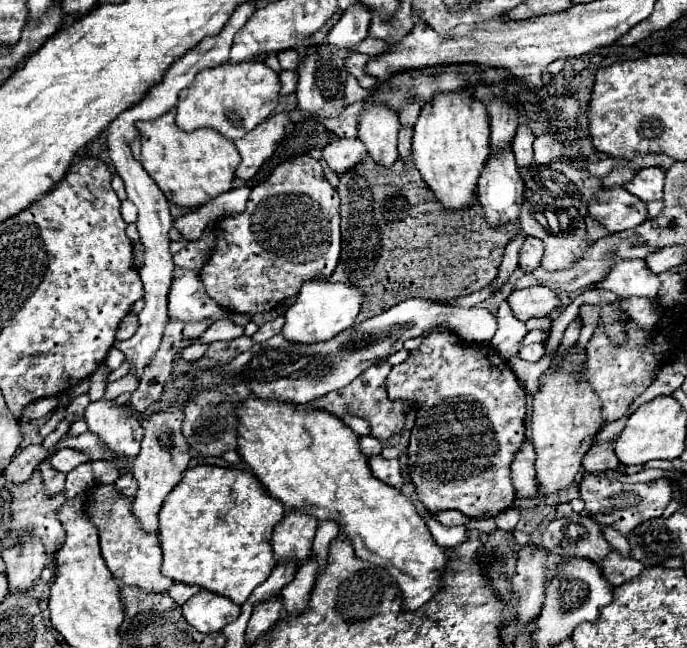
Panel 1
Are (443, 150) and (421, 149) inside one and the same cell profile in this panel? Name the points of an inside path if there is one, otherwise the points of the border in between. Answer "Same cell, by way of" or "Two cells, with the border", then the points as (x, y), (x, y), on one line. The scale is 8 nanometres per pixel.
Same cell, by way of (432, 146)

